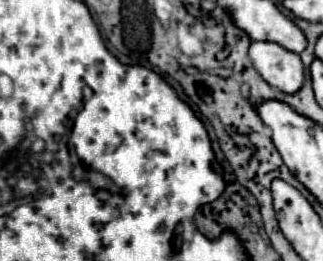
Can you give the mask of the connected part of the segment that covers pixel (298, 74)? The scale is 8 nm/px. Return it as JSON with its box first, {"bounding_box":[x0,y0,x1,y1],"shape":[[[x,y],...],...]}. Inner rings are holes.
{"bounding_box":[250,42,304,94],"shape":[[[252,42],[250,60],[260,76],[286,94],[296,94],[304,84],[304,64],[298,54],[274,42]]]}

